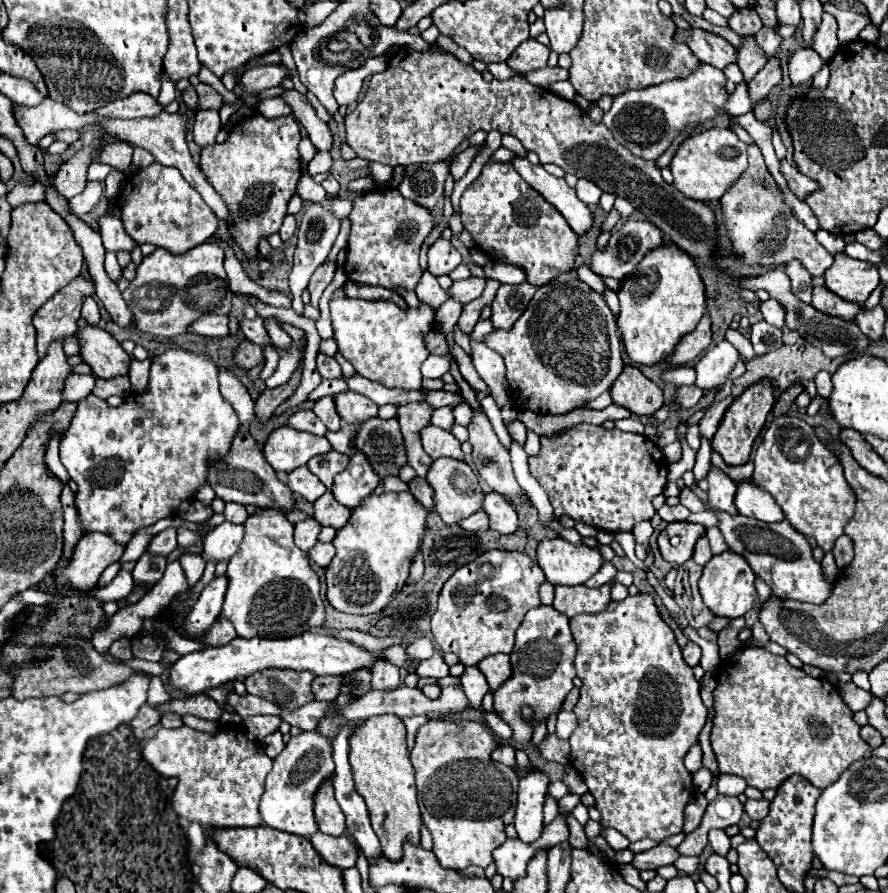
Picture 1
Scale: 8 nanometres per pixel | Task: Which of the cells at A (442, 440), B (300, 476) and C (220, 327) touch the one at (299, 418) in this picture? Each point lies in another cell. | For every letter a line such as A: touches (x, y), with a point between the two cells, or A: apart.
A: apart
B: apart
C: apart

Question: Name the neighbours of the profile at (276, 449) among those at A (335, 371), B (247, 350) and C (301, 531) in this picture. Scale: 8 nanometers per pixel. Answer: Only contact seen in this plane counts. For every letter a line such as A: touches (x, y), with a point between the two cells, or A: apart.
A: apart
B: apart
C: apart

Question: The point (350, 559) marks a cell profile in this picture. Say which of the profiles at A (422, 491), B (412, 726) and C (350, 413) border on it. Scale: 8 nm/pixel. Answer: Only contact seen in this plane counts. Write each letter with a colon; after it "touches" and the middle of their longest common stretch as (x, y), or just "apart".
A: touches (418, 502)
B: apart
C: apart

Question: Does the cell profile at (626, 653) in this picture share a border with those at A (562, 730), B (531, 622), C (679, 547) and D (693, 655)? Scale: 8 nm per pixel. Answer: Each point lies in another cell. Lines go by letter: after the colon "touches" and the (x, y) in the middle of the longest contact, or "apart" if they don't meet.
A: touches (576, 724)
B: touches (575, 645)
C: apart
D: touches (685, 660)

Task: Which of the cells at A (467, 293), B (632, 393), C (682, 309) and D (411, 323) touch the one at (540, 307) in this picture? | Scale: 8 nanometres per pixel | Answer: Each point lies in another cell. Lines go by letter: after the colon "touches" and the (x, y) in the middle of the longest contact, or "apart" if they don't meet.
A: apart
B: touches (617, 377)
C: touches (618, 331)
D: apart

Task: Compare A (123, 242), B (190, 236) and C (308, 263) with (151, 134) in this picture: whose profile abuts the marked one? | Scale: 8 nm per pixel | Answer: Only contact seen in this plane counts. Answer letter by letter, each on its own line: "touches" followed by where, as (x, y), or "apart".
A: apart
B: touches (191, 187)
C: apart

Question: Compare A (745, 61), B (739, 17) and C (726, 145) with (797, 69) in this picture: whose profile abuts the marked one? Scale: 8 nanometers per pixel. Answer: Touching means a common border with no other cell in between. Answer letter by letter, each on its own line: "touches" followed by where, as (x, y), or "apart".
A: apart
B: apart
C: apart

